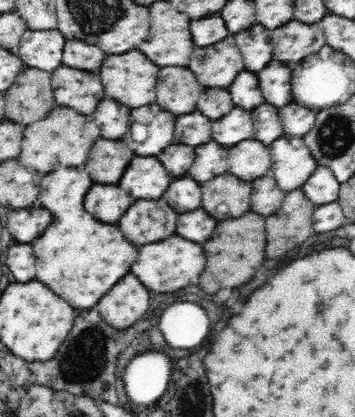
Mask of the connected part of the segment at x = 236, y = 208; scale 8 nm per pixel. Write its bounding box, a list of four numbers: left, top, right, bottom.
[203,174,252,220]

